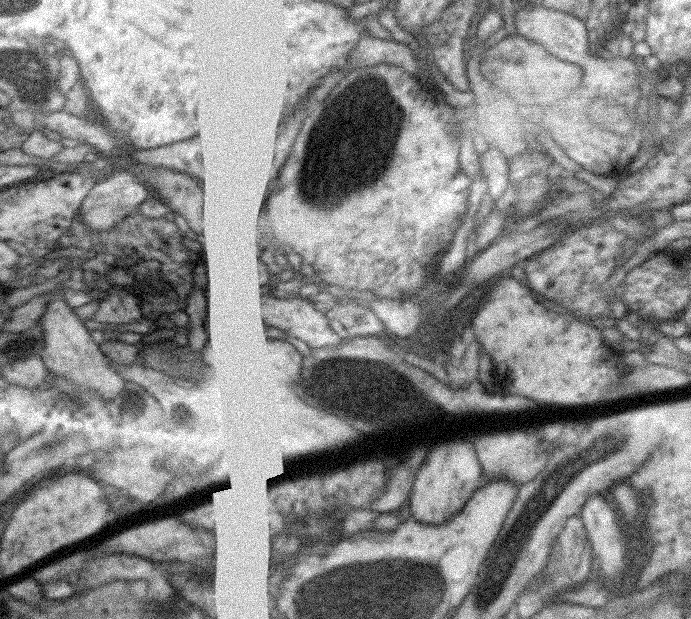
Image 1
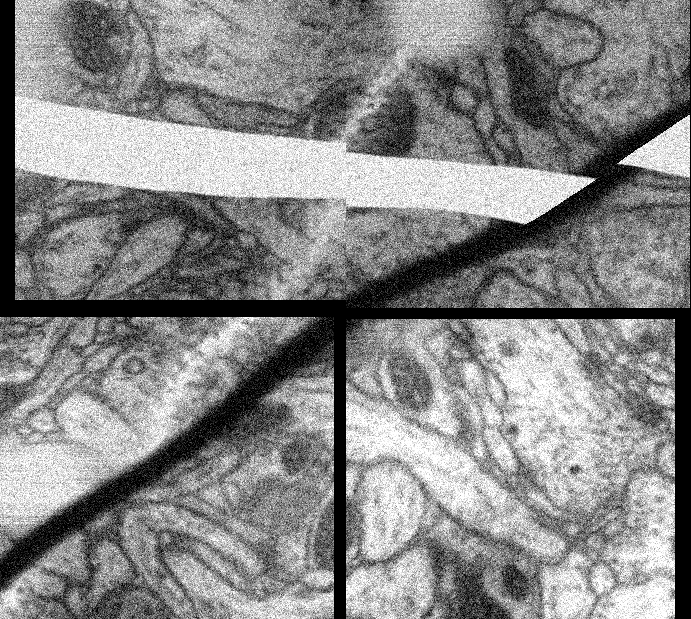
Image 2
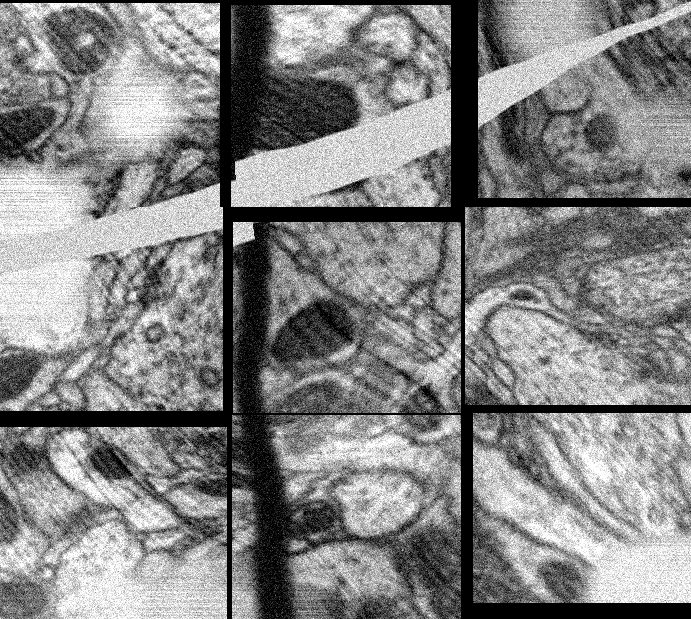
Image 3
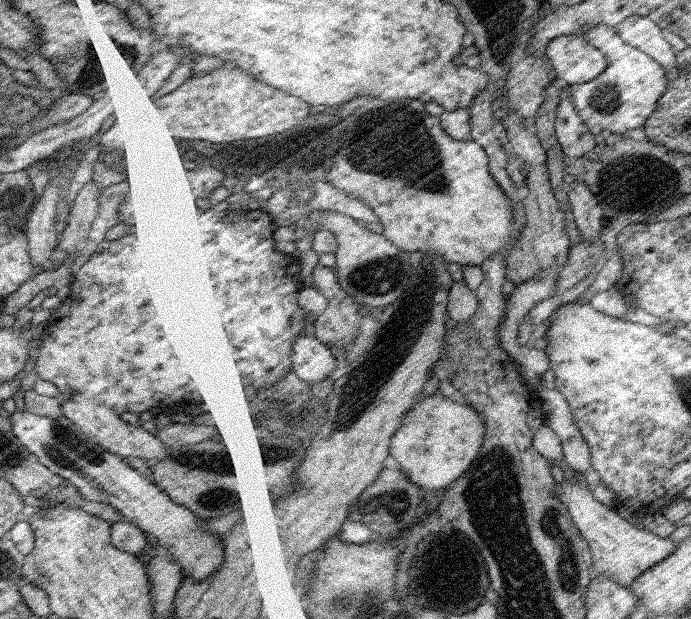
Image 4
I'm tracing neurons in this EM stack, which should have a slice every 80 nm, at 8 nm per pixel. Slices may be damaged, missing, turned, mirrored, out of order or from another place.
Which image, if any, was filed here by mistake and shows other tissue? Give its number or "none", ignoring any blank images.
none

